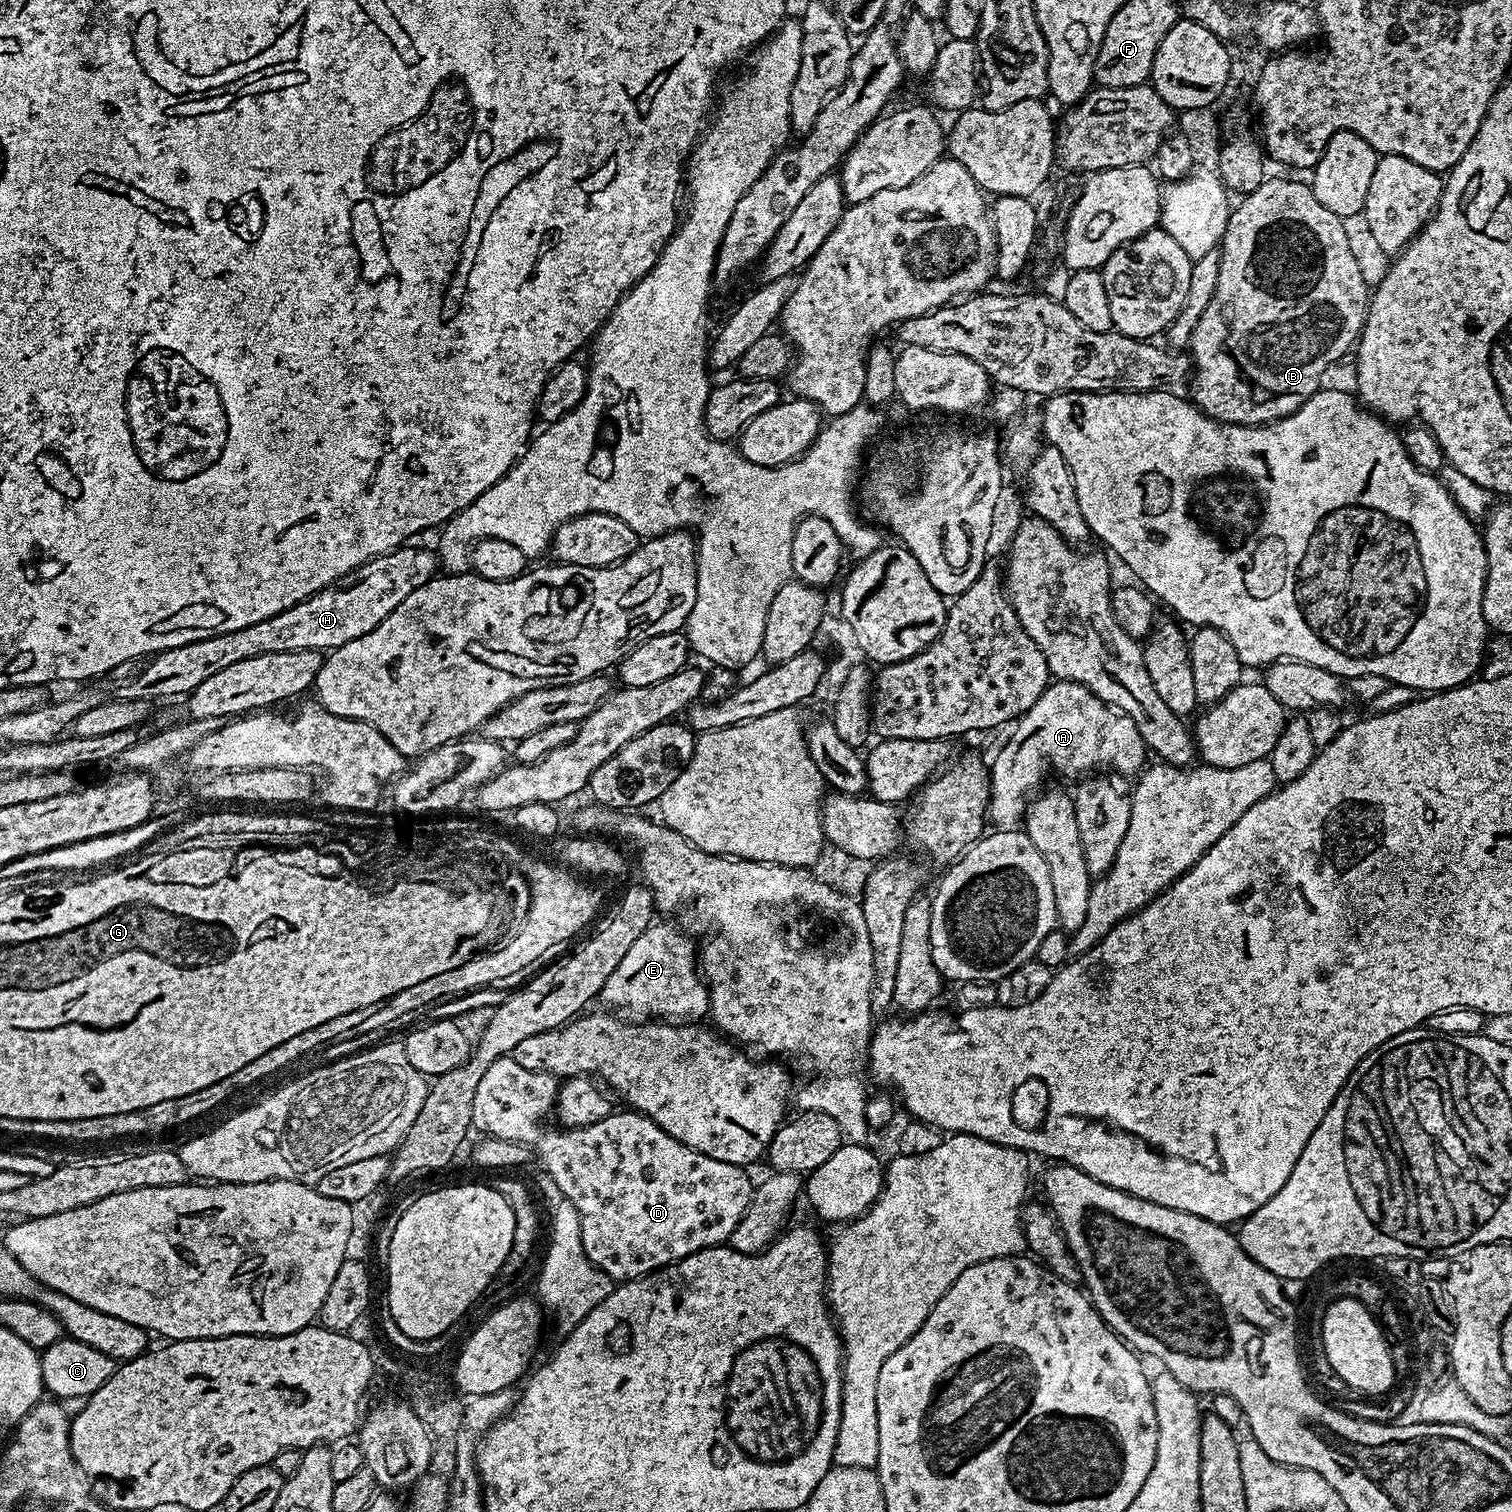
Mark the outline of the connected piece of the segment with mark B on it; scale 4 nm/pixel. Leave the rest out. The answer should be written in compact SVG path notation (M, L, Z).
M1265 179L1253 192L1247 193L1240 205L1233 207L1228 214L1226 234L1220 239L1220 265L1218 266L1218 287L1214 290L1214 298L1210 298L1210 306L1198 318L1198 326L1192 328L1190 345L1190 399L1196 407L1201 408L1207 416L1221 420L1227 424L1268 424L1272 420L1280 420L1283 416L1294 414L1302 402L1306 402L1320 391L1324 371L1331 364L1336 364L1344 355L1353 351L1359 341L1360 332L1364 329L1364 318L1368 311L1370 284L1364 281L1364 272L1360 269L1360 260L1348 241L1348 232L1344 229L1345 221L1334 210L1326 210L1318 198L1314 198L1314 190L1300 180Z

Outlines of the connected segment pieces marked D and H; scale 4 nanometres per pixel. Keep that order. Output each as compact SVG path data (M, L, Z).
M509 1054L498 1058L498 1062L493 1062L491 1066L486 1066L486 1074L482 1074L482 1082L478 1082L478 1090L474 1093L474 1106L472 1107L472 1127L478 1133L488 1138L498 1140L513 1140L519 1144L534 1146L534 1156L540 1159L542 1167L548 1171L548 1176L552 1179L552 1184L561 1193L563 1199L568 1200L578 1210L580 1215L580 1225L582 1226L582 1250L586 1250L586 1258L598 1270L602 1270L612 1279L613 1282L623 1282L626 1280L637 1280L639 1276L648 1276L651 1272L657 1272L667 1264L674 1264L676 1261L686 1258L703 1248L718 1248L727 1245L732 1239L734 1230L738 1222L748 1213L748 1208L752 1204L752 1193L754 1191L754 1180L747 1176L745 1169L738 1164L730 1162L718 1162L718 1158L710 1158L682 1142L678 1138L670 1138L662 1126L658 1126L642 1113L635 1110L613 1110L609 1116L602 1118L593 1124L587 1124L581 1128L566 1128L555 1126L556 1128L544 1128L543 1120L547 1116L553 1115L556 1106L556 1095L558 1093L558 1080L551 1072L535 1072L526 1070L516 1060L515 1055Z
M401 546L384 556L375 556L310 598L290 606L290 610L274 614L274 618L266 618L242 630L157 652L137 676L132 674L127 677L124 683L128 684L114 692L115 699L158 702L171 692L184 698L202 686L210 674L226 670L226 666L234 666L234 662L258 658L258 654L282 654L292 650L314 650L327 654L334 648L346 646L346 642L354 642L354 638L362 638L362 634L370 634L370 630L374 630L382 618L398 610L398 606L402 606L402 602L406 602L406 598L410 598L418 586L426 586L426 582L435 580L438 575L435 551L431 547L412 547Z

